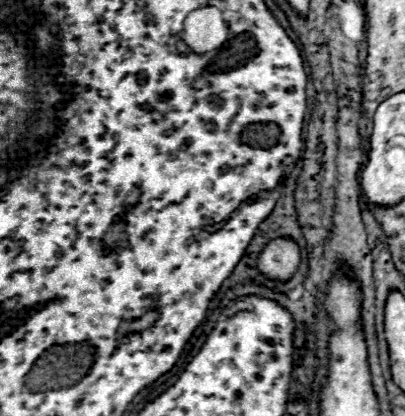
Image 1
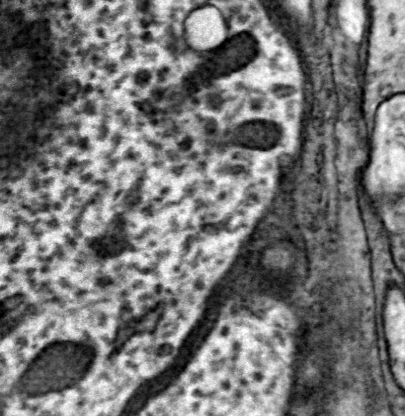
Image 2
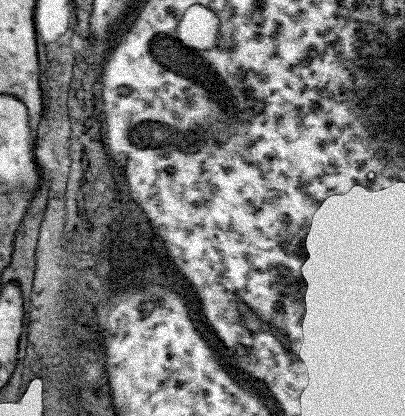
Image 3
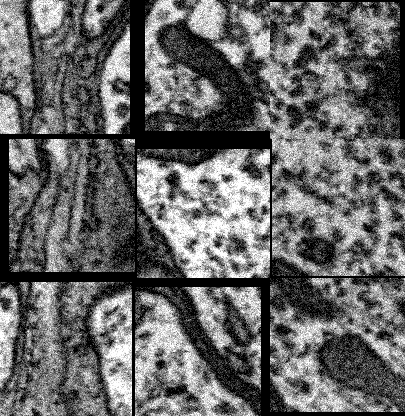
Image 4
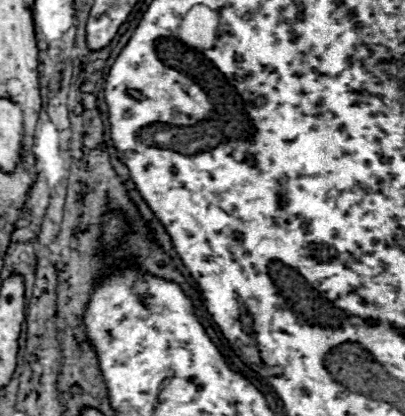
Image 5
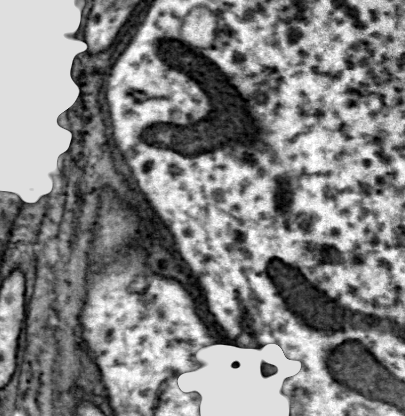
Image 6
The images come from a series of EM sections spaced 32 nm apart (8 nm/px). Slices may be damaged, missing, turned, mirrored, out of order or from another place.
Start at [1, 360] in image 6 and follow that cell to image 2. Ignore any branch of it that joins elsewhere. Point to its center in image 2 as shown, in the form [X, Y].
[403, 344]

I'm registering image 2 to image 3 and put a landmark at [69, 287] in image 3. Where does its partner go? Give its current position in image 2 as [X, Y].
[335, 287]

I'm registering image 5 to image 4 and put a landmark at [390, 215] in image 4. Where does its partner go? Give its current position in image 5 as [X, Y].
[388, 217]

